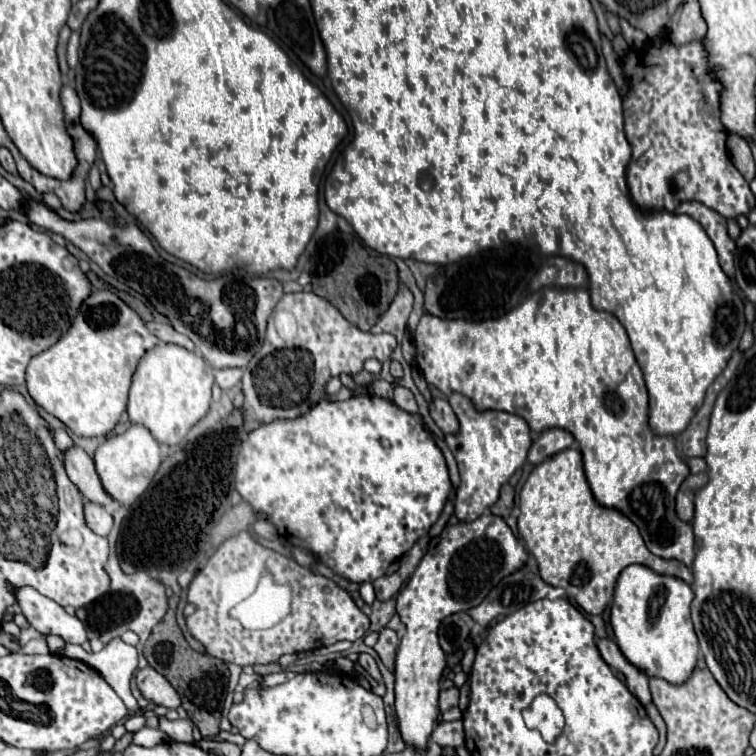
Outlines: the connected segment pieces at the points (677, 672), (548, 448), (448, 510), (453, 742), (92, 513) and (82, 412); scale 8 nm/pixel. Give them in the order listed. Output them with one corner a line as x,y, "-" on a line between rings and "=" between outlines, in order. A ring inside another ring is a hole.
627,565
615,585
611,603
611,627
623,655
649,677
661,677
669,683
683,683
697,665
699,643
691,625
689,605
691,587
677,577
659,575
647,565
=
557,427
555,429
545,429
533,441
533,445
529,449
529,461
533,465
537,465
543,459
547,459
547,457
551,457
551,455
555,455
555,453
559,453
563,449
569,449
573,445
575,445
575,439
573,439
573,435
569,431
557,429
=
451,491
451,495
449,495
449,501
447,501
447,507
445,507
443,515
439,517
439,521
437,521
437,523
431,527
431,531
429,531
429,537
437,537
437,535
443,531
443,527
447,525
449,517
451,517
451,513
453,513
453,499
455,499
455,491
=
437,721
431,739
441,747
461,747
465,741
463,721
=
83,499
85,503
85,519
87,525
97,533
97,535
109,535
113,527
113,515
99,503
93,503
89,499
=
93,291
81,305
71,329
47,351
35,355
27,367
27,389
35,403
65,423
75,435
81,437
105,437
111,433
127,407
127,393
131,377
139,359
157,345
157,337
147,331
141,317
129,309
111,291

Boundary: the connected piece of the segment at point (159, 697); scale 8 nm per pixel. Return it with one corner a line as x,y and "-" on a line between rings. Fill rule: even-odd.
145,667
137,671
137,685
143,693
143,697
147,697
149,701
163,705
163,707
173,707
177,709
181,705
179,701
179,693
175,691
175,687
155,669

